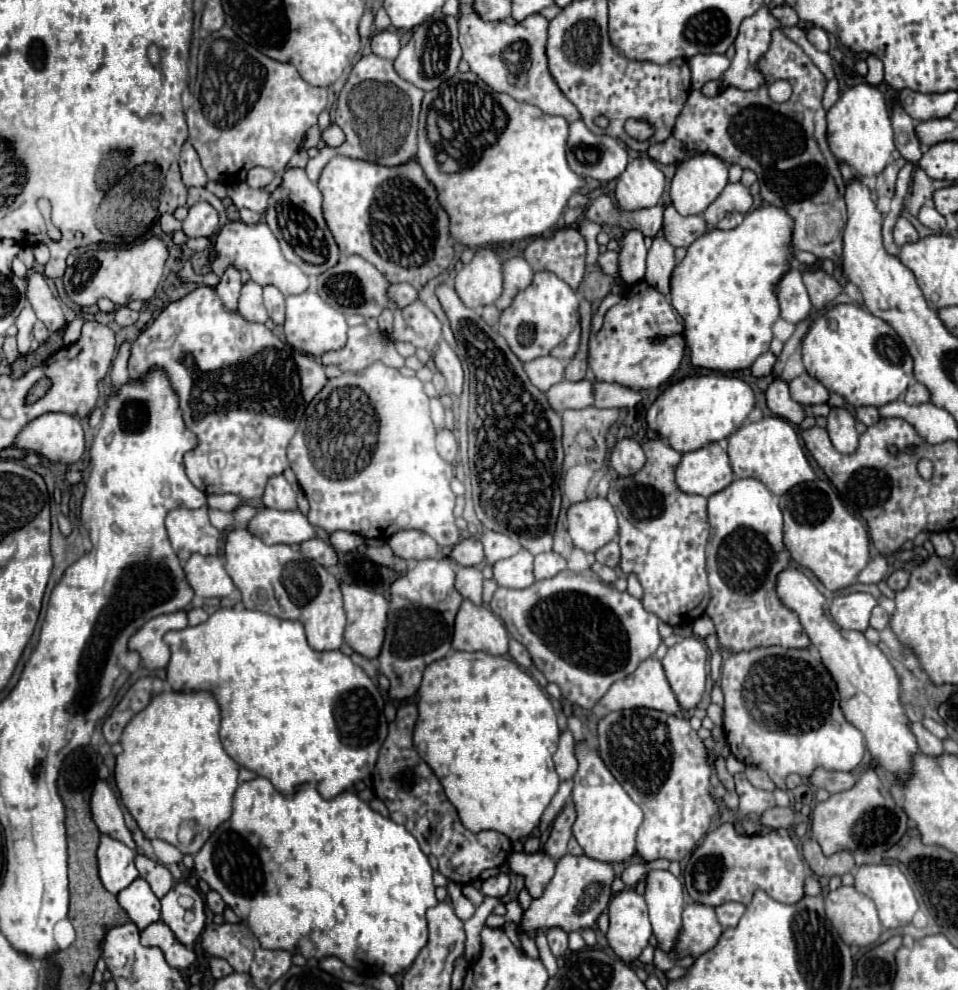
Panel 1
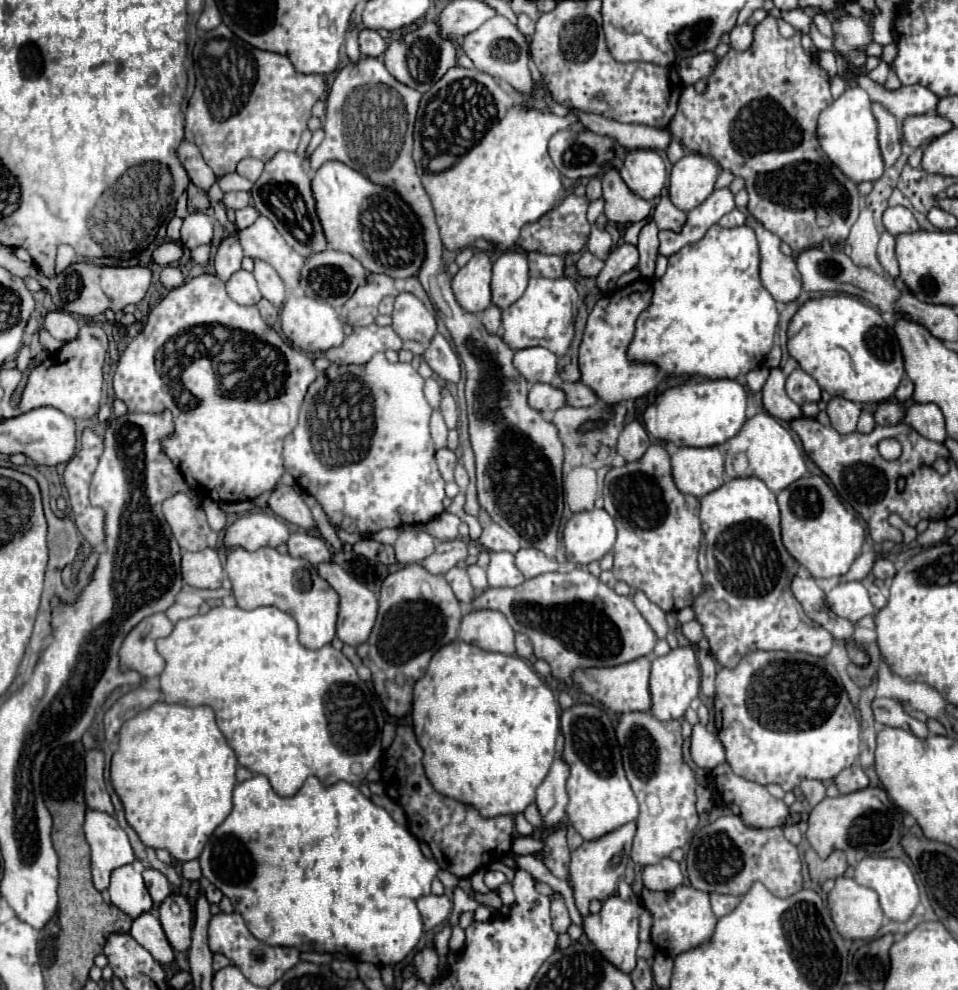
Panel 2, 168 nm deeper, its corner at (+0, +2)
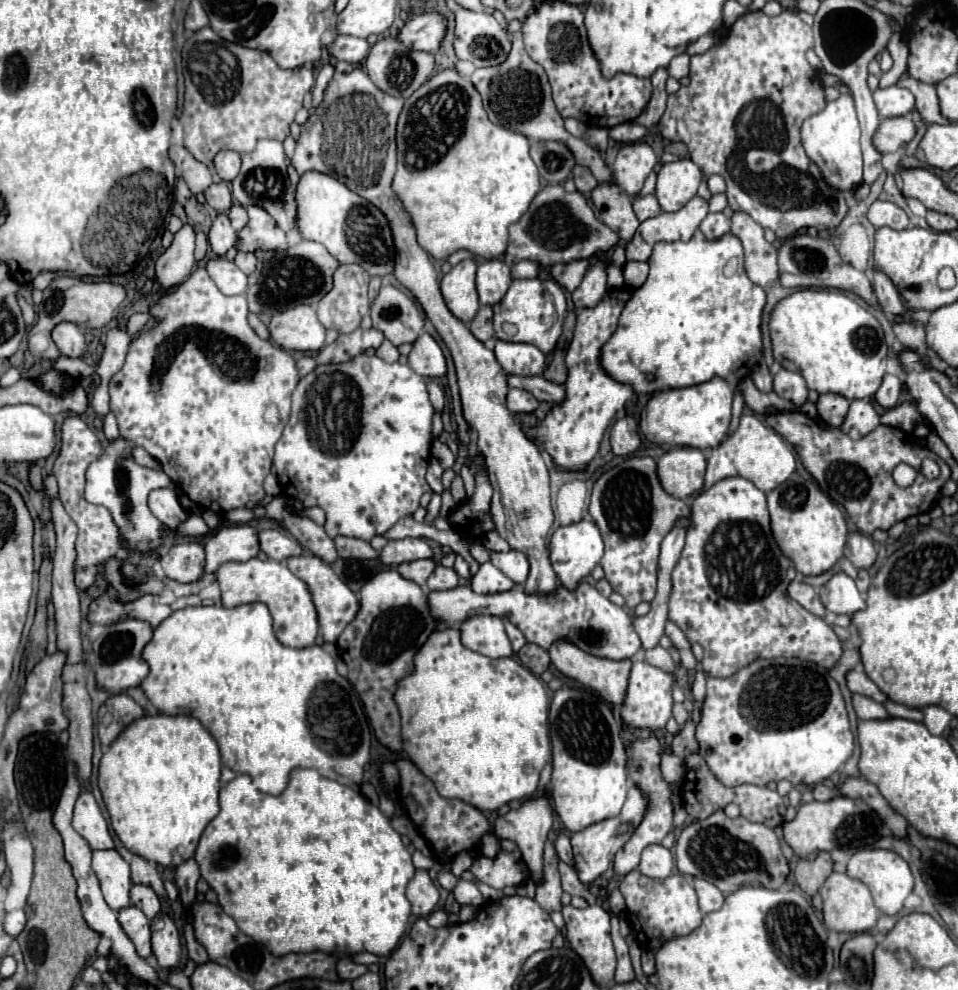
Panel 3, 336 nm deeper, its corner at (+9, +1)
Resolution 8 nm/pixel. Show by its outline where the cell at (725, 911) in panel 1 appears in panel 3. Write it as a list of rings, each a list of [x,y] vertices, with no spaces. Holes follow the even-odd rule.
[[[694,878],[694,888],[696,888],[696,894],[698,894],[700,910],[702,910],[704,914],[722,908],[724,894],[722,894],[714,884],[710,884],[710,882],[706,882],[706,880],[700,880],[700,878]]]

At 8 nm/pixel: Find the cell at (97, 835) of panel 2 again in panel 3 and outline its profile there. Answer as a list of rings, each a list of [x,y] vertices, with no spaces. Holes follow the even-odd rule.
[[[82,792],[74,806],[74,830],[88,842],[90,850],[112,850],[114,840],[108,830],[108,822],[102,816],[92,792]]]

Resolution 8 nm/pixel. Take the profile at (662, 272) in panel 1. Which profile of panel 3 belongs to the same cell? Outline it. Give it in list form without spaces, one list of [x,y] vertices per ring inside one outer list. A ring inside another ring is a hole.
[[[598,184],[592,190],[592,202],[600,212],[600,220],[620,236],[622,244],[628,244],[640,226],[630,196],[616,184]]]

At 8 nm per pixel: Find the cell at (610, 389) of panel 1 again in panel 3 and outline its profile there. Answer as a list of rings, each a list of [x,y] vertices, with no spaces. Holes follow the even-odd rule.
[[[508,376],[508,386],[510,388],[522,388],[534,394],[538,400],[550,402],[550,404],[562,404],[566,398],[566,392],[560,384],[554,384],[542,376]]]

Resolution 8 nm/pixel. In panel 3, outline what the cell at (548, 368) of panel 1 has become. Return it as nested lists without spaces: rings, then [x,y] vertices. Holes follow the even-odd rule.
[[[496,342],[494,348],[500,366],[514,376],[540,376],[546,366],[546,356],[532,344]]]

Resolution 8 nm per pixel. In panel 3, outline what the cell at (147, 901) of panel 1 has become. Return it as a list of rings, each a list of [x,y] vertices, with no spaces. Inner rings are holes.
[[[96,850],[92,856],[92,870],[96,872],[106,904],[120,912],[130,906],[130,868],[128,862],[116,850]]]

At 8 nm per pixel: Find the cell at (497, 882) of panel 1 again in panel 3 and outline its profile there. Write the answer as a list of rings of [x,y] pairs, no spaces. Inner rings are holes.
[[[502,840],[502,850],[498,852],[496,860],[476,856],[470,872],[484,884],[492,888],[504,886],[518,886],[528,878],[528,868],[522,862],[522,854],[518,846],[510,840]]]

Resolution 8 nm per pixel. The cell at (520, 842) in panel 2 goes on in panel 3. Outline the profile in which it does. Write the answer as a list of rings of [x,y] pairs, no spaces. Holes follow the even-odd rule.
[[[548,840],[544,846],[544,872],[542,872],[542,882],[536,886],[536,896],[534,900],[546,910],[562,910],[562,888],[560,888],[560,874],[558,874],[558,856],[554,850],[554,844]]]

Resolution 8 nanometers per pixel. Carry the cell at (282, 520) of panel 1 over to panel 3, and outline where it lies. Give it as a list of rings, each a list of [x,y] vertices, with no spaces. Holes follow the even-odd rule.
[[[250,524],[224,526],[206,542],[206,572],[216,572],[224,562],[246,562],[260,552],[258,528]]]

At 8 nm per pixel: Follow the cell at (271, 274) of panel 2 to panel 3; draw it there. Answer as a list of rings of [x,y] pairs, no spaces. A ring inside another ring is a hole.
[[[238,252],[238,256],[236,256],[234,264],[236,264],[244,274],[248,274],[248,276],[250,276],[250,274],[256,270],[258,260],[256,260],[256,256],[254,256],[254,254],[250,254],[250,252]]]

